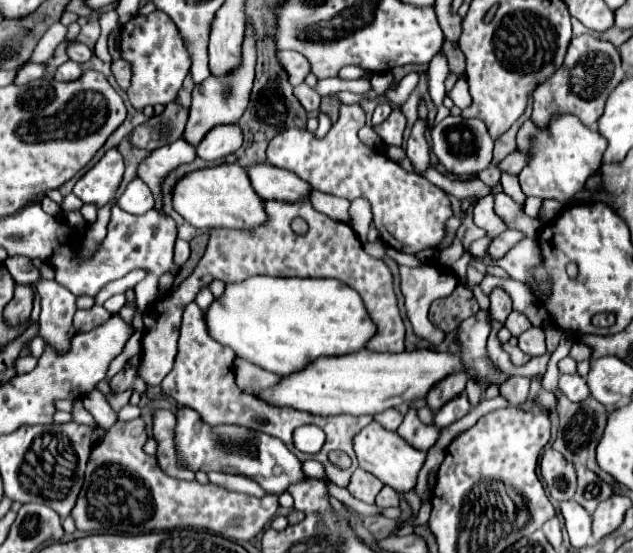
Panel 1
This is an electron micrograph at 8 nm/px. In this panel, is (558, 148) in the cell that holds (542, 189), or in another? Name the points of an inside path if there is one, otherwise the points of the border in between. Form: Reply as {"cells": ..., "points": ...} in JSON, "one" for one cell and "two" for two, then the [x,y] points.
{"cells":"one","points":[[547,167]]}

